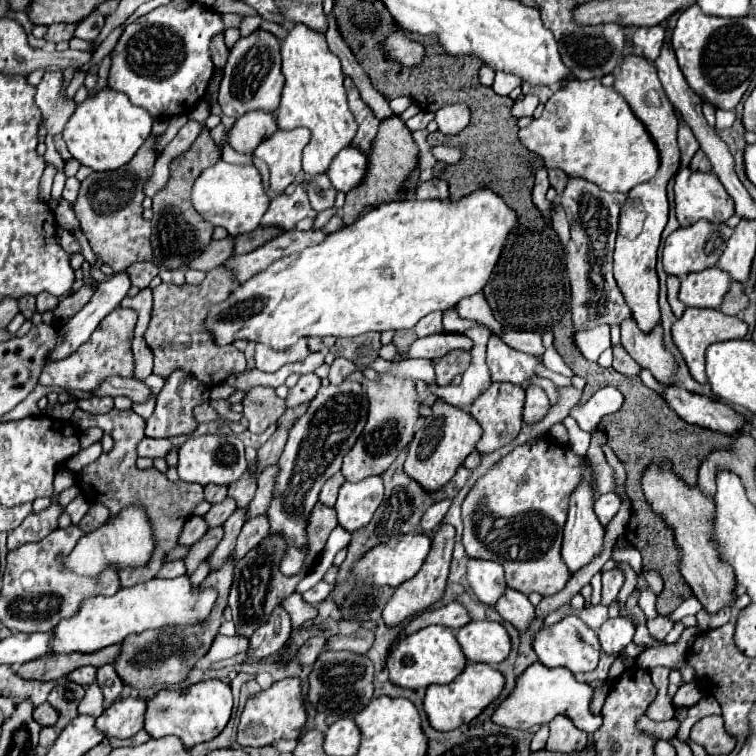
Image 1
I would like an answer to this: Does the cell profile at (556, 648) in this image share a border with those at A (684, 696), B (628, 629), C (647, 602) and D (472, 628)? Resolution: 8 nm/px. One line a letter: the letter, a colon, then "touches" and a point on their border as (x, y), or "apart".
A: apart
B: touches (599, 641)
C: apart
D: apart

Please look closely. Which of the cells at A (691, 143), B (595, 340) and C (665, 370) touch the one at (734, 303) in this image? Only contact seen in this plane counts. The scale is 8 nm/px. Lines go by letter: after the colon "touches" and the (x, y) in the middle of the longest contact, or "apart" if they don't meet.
A: apart
B: apart
C: apart

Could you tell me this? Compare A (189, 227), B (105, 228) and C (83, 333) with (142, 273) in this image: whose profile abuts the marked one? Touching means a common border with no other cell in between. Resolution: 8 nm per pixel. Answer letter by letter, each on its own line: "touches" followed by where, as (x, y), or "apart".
A: touches (156, 264)
B: touches (138, 261)
C: touches (129, 276)

